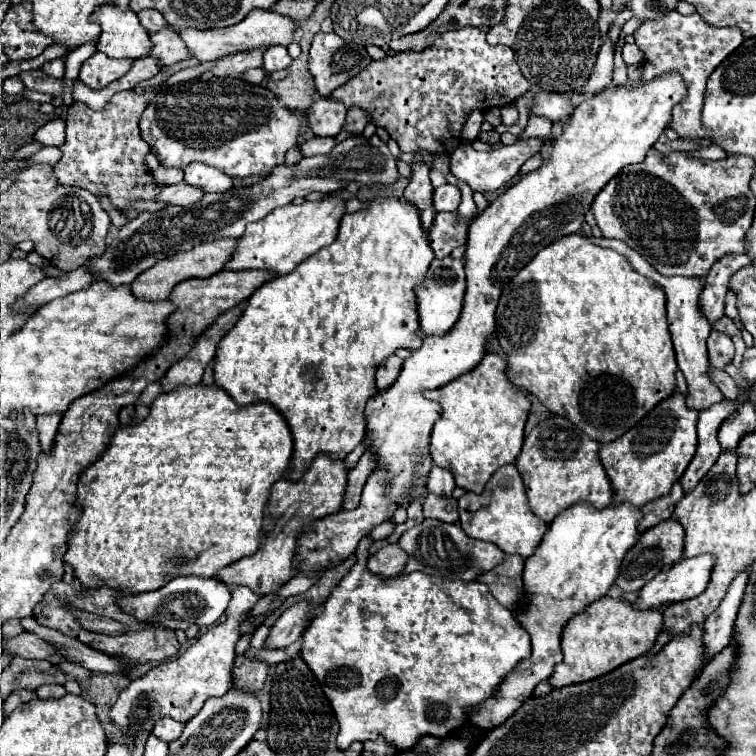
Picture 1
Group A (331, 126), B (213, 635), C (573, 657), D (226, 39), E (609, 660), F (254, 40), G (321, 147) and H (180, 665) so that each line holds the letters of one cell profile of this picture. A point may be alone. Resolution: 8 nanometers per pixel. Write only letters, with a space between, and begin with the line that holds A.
A
B H
C E
D F
G

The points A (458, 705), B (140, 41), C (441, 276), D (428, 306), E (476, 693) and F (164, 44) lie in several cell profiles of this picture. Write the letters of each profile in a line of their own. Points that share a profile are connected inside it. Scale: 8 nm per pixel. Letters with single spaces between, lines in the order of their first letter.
A E
B
C D
F

